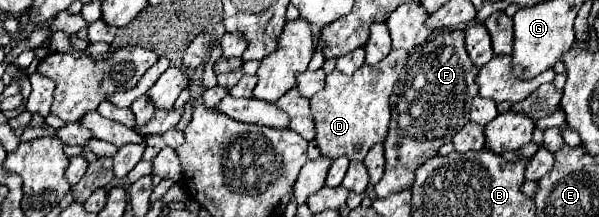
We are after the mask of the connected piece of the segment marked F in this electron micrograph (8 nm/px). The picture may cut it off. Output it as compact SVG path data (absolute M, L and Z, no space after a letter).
M461 28L445 30L409 54L407 70L399 74L391 94L391 124L383 142L387 162L383 178L375 184L377 198L411 188L415 170L425 160L437 156L439 148L451 142L453 134L469 122L467 106L479 90L475 86L475 74L477 66L465 50L465 30Z

